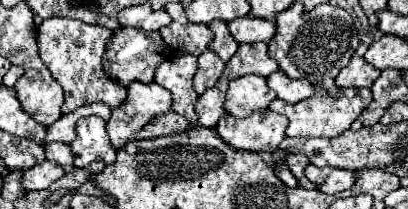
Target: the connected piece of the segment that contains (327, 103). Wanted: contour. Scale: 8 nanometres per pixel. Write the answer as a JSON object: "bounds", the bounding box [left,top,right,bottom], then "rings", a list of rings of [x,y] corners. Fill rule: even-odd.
{"bounds":[269,86,371,138],"rings":[[[315,86],[315,92],[297,102],[297,104],[285,104],[283,100],[273,100],[269,104],[269,110],[279,112],[289,118],[289,126],[285,130],[287,136],[293,138],[335,138],[343,134],[355,118],[361,116],[363,108],[367,108],[367,102],[371,102],[371,90],[367,88],[343,88],[337,96],[331,96],[323,86]]]}

